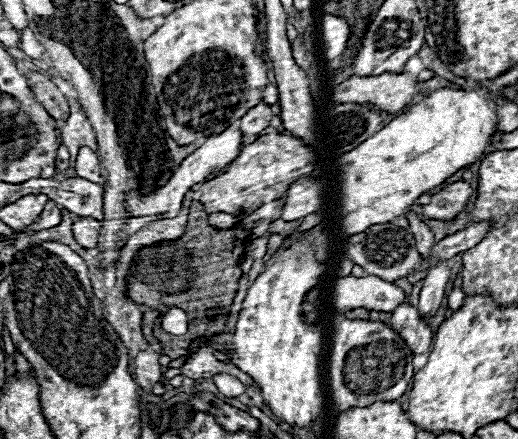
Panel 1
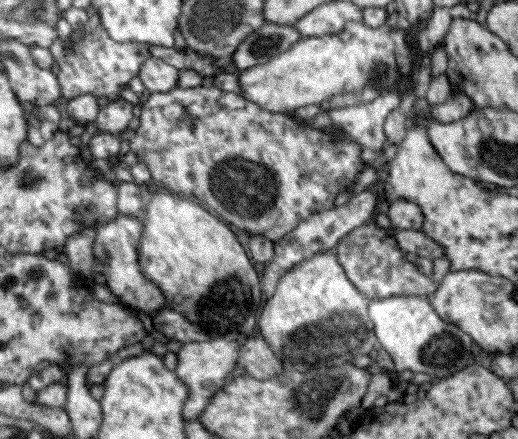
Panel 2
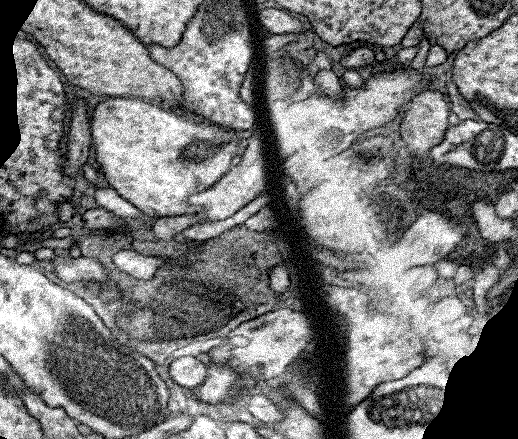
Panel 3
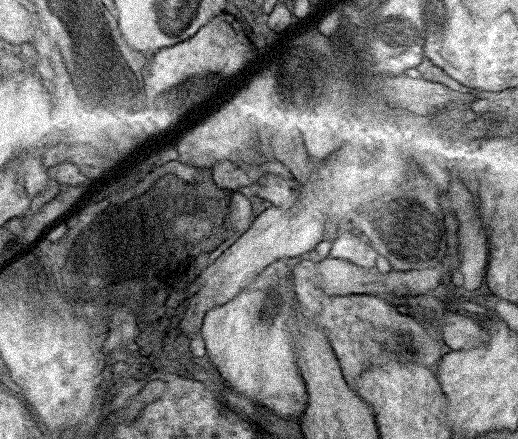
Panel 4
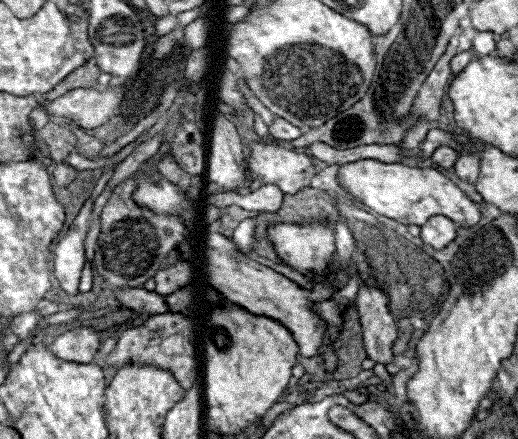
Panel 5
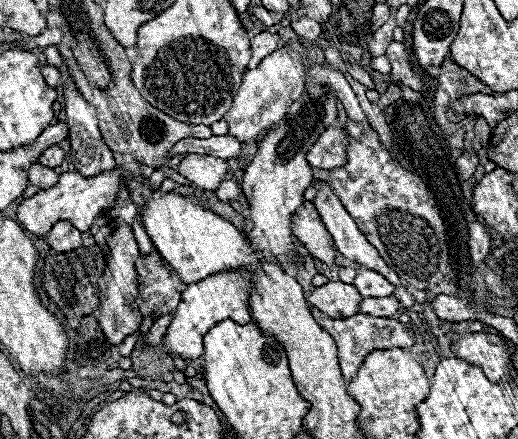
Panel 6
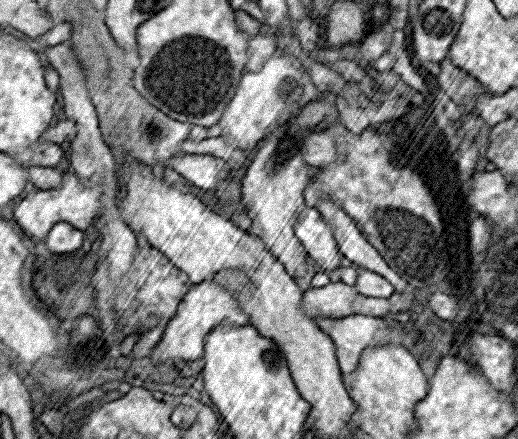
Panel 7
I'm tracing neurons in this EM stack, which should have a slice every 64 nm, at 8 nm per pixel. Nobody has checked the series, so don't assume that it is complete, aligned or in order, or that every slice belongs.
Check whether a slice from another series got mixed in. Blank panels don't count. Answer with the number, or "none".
2

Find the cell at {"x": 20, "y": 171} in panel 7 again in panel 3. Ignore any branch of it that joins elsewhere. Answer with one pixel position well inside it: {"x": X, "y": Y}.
{"x": 203, "y": 437}

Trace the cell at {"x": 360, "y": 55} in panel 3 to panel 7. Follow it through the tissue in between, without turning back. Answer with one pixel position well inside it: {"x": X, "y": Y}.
{"x": 468, "y": 154}

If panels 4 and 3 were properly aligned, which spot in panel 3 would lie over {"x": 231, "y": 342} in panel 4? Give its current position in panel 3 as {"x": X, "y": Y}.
{"x": 137, "y": 176}

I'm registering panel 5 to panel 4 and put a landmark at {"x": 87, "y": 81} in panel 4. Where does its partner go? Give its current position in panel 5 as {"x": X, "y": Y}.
{"x": 423, "y": 64}

